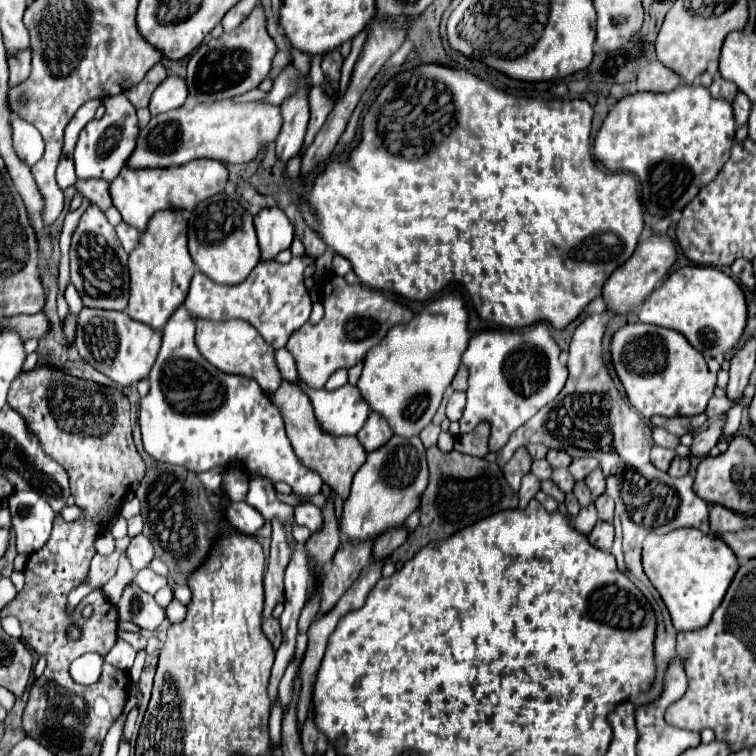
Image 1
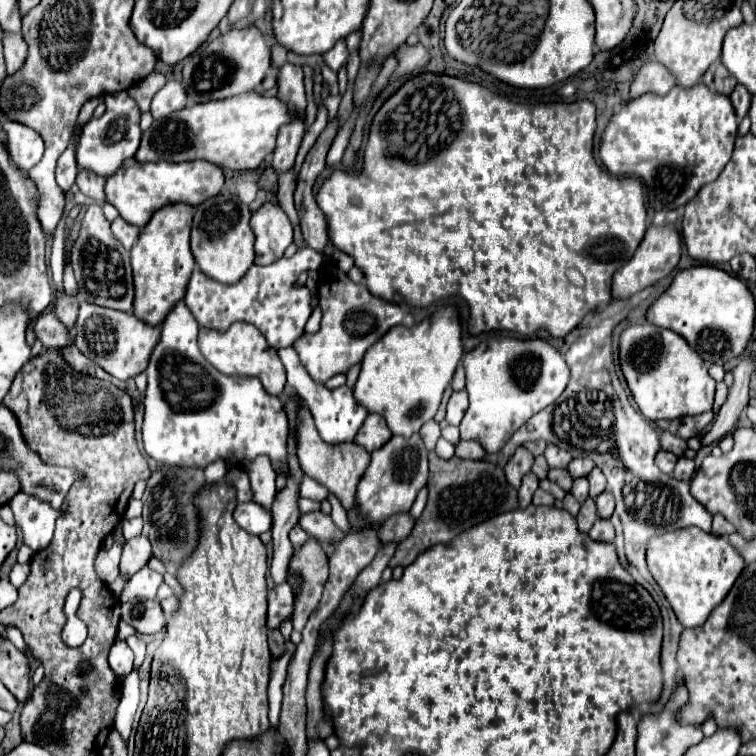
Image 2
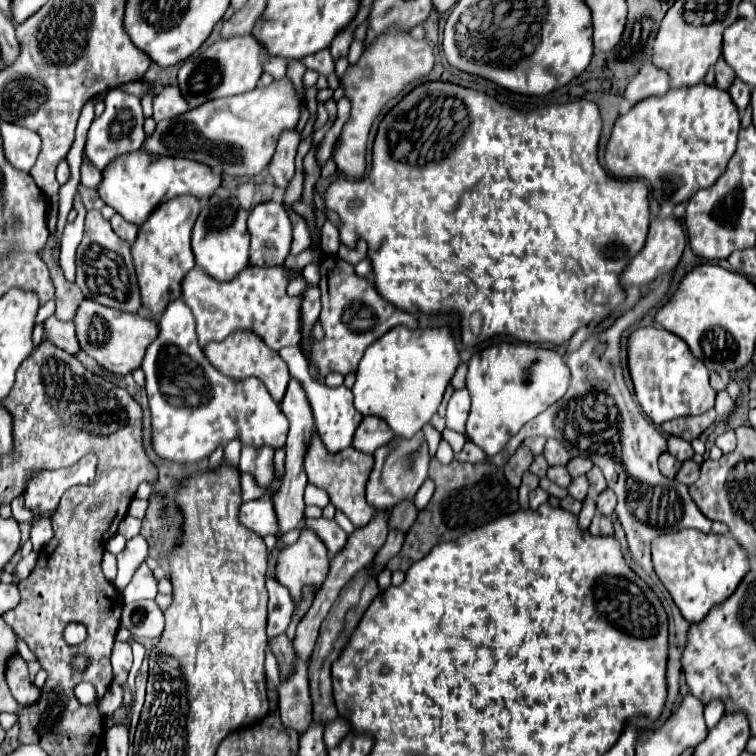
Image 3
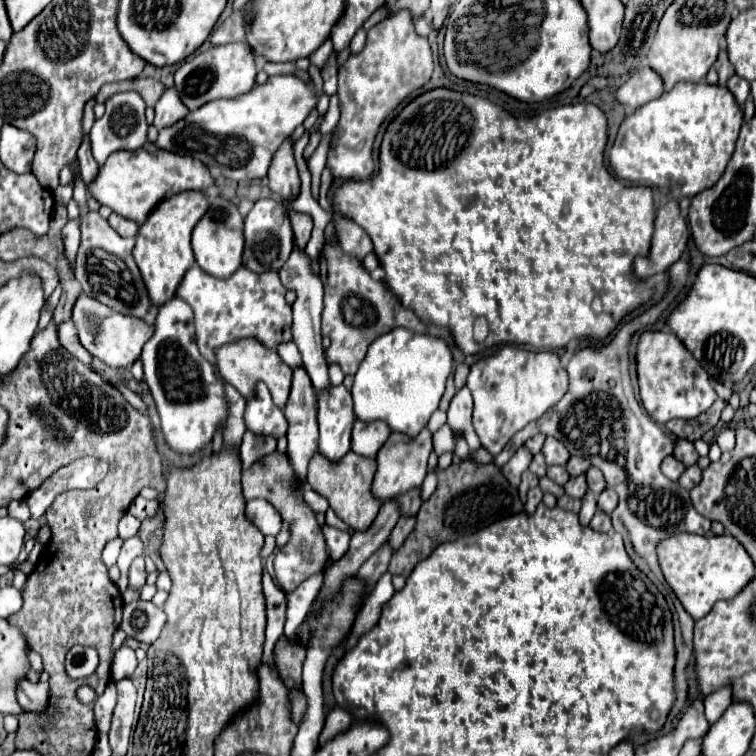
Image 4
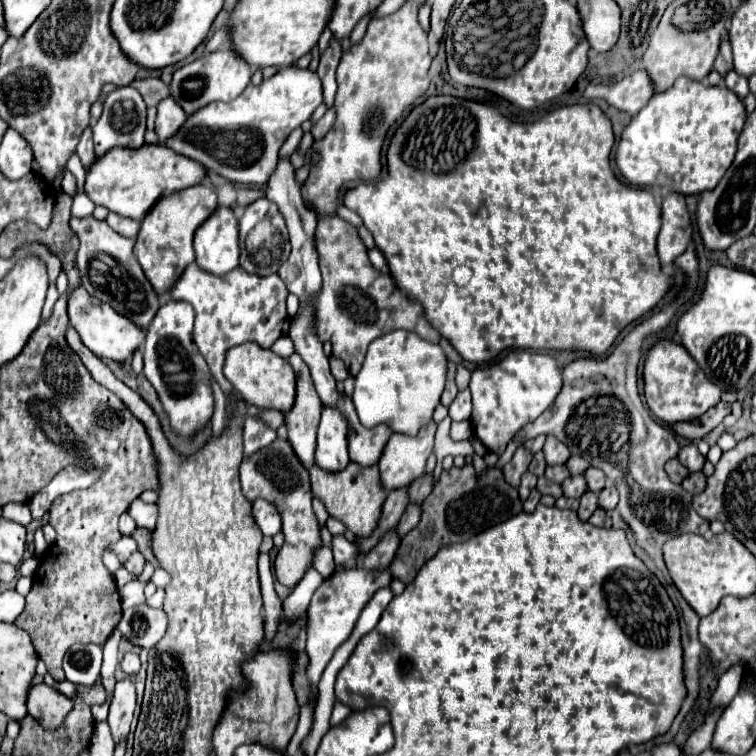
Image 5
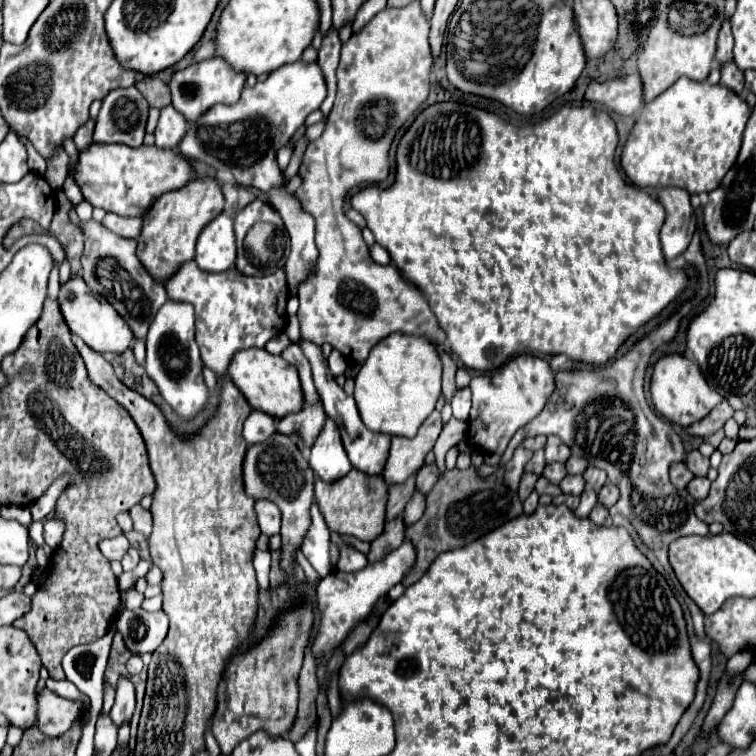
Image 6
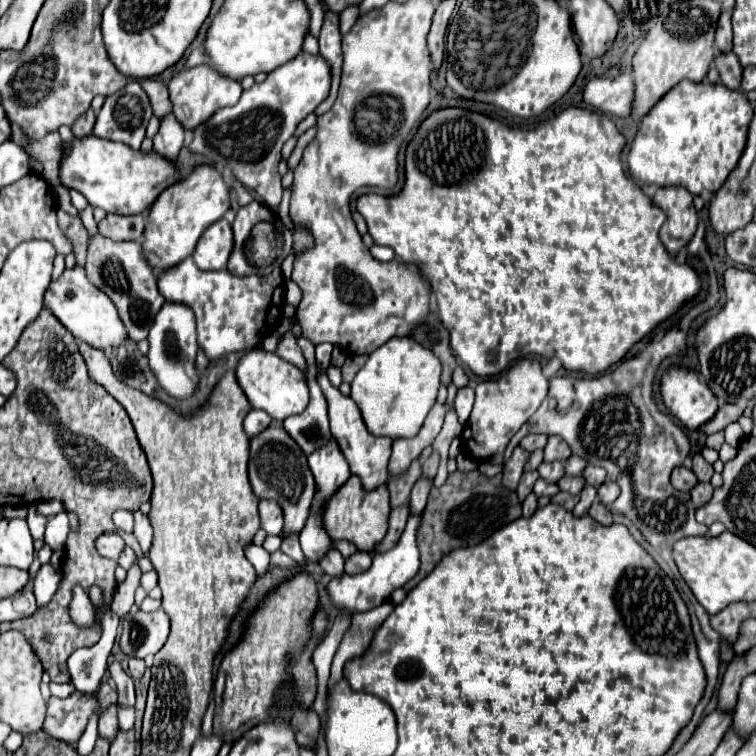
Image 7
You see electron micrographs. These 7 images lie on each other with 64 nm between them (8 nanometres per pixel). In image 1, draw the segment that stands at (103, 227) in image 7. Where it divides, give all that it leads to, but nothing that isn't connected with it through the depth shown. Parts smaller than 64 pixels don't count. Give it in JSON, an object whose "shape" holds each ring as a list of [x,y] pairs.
{"shape":[[[124,222],[116,226],[116,234],[118,234],[118,238],[120,238],[120,242],[122,242],[122,246],[124,246],[126,252],[132,252],[136,248],[138,240],[140,240],[140,232],[136,228],[130,228]]]}

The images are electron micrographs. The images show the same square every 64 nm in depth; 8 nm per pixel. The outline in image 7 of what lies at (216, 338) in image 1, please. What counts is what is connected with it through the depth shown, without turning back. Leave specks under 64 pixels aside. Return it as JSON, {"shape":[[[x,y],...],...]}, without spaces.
{"shape":[[[254,348],[238,360],[236,380],[250,400],[252,408],[268,412],[276,422],[282,422],[292,414],[300,414],[308,406],[308,386],[304,374],[294,364],[280,360],[278,354],[268,354],[262,348]]]}

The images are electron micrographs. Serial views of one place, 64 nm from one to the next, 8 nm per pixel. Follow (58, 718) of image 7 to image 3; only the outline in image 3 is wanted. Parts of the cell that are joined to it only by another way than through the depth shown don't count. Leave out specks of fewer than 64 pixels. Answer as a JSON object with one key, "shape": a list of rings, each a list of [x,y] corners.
{"shape":[[[14,654],[14,656],[8,658],[6,682],[8,682],[12,696],[20,704],[20,708],[36,702],[38,696],[40,696],[40,690],[28,678],[28,664],[20,654]]]}

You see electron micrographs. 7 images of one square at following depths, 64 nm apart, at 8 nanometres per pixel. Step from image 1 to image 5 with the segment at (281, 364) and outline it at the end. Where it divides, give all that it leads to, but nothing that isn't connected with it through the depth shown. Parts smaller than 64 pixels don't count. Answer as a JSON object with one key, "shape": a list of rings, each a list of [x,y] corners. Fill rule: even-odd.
{"shape":[[[284,336],[284,338],[276,340],[276,344],[272,346],[272,352],[276,352],[276,354],[282,356],[282,358],[290,358],[290,356],[296,352],[296,348],[294,348],[292,340],[290,340],[288,336]],[[334,406],[322,408],[322,420],[318,426],[316,464],[324,470],[340,470],[348,464],[348,418]]]}

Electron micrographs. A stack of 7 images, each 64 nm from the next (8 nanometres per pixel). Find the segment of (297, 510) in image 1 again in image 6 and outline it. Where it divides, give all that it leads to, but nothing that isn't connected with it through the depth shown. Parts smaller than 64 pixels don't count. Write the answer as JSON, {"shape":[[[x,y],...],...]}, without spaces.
{"shape":[[[340,546],[340,558],[338,558],[338,564],[336,568],[342,570],[342,572],[356,572],[360,568],[364,568],[368,564],[366,556],[350,546]]]}

